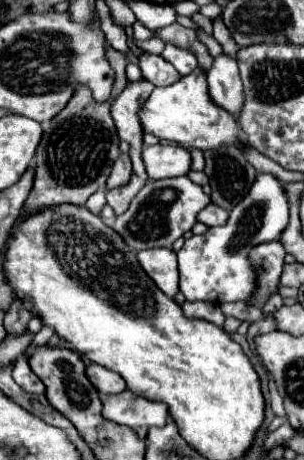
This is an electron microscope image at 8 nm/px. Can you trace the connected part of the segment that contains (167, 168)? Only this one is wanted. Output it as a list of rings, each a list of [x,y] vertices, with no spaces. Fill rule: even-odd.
[[[148,146],[142,152],[146,172],[152,180],[172,178],[172,176],[184,176],[190,172],[192,156],[190,150],[184,146]]]

